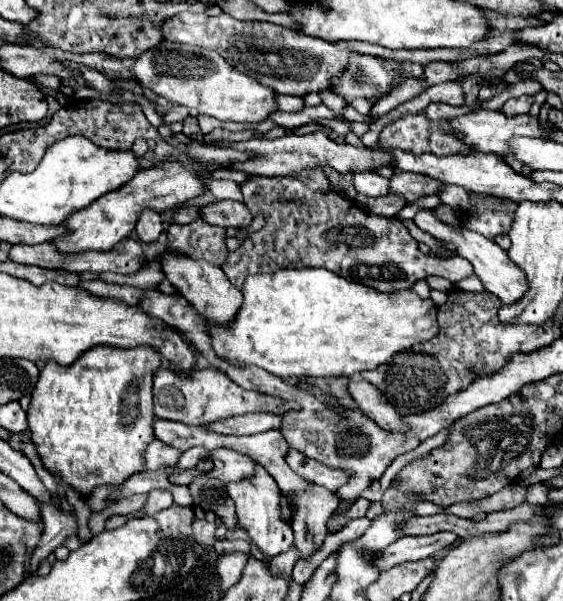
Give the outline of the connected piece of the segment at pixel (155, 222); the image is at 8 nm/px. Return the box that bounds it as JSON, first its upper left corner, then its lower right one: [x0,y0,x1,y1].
[135,209,163,243]

